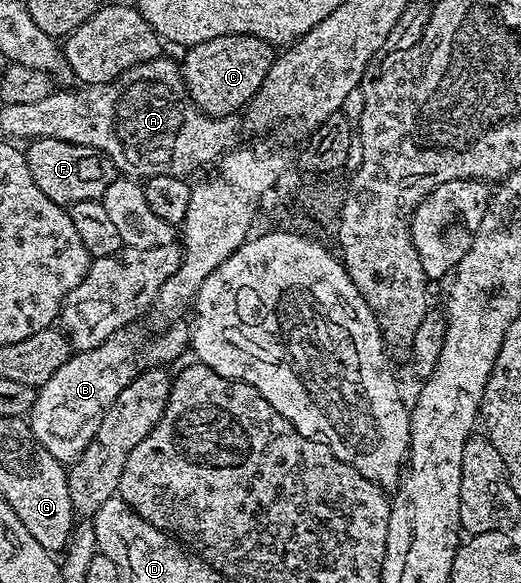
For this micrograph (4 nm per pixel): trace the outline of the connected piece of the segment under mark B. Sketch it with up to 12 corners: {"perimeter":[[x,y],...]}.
{"perimeter":[[189,324],[132,329],[69,355],[36,391],[30,426],[73,463],[140,372],[189,350]]}

